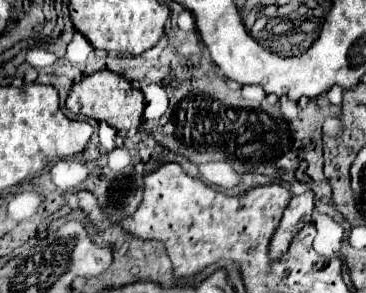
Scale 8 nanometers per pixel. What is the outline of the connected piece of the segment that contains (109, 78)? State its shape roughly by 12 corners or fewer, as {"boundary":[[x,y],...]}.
{"boundary":[[101,70],[71,88],[67,108],[115,130],[141,126],[145,100]]}

